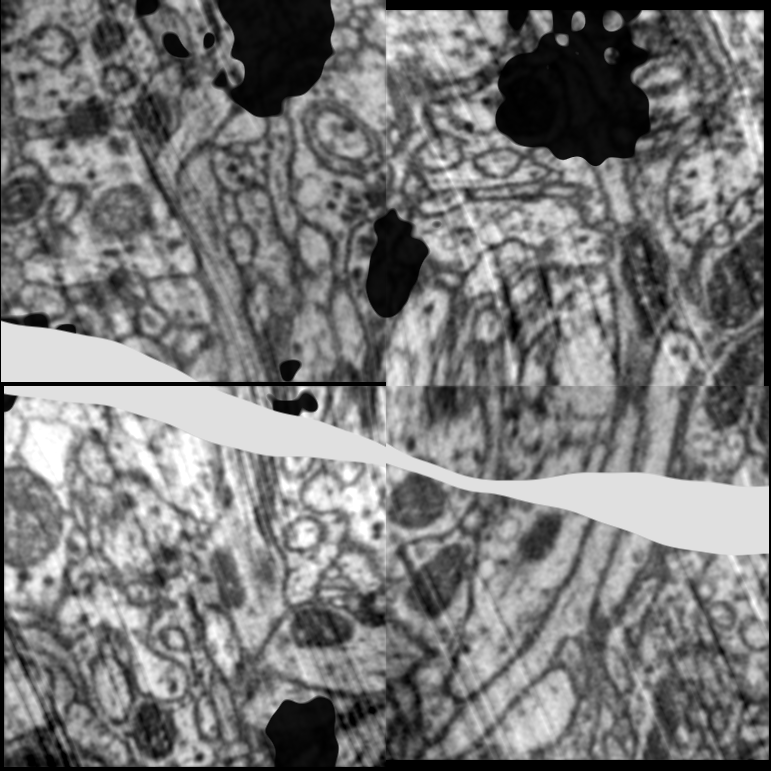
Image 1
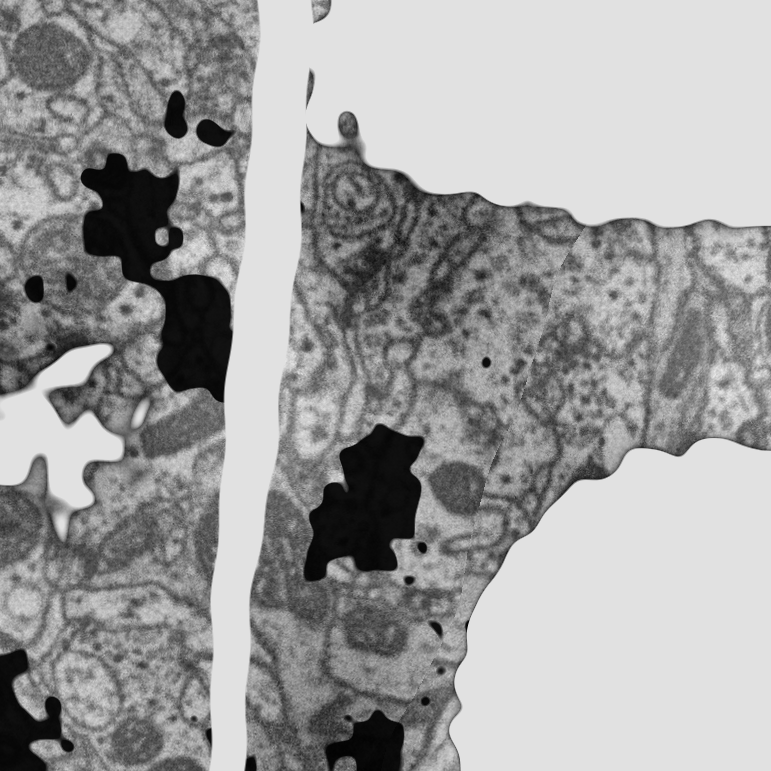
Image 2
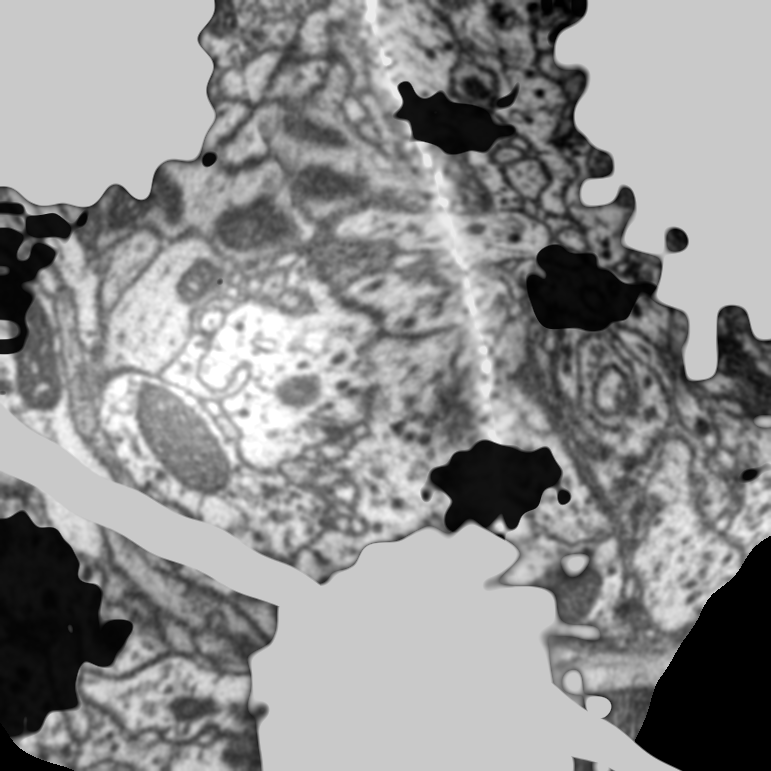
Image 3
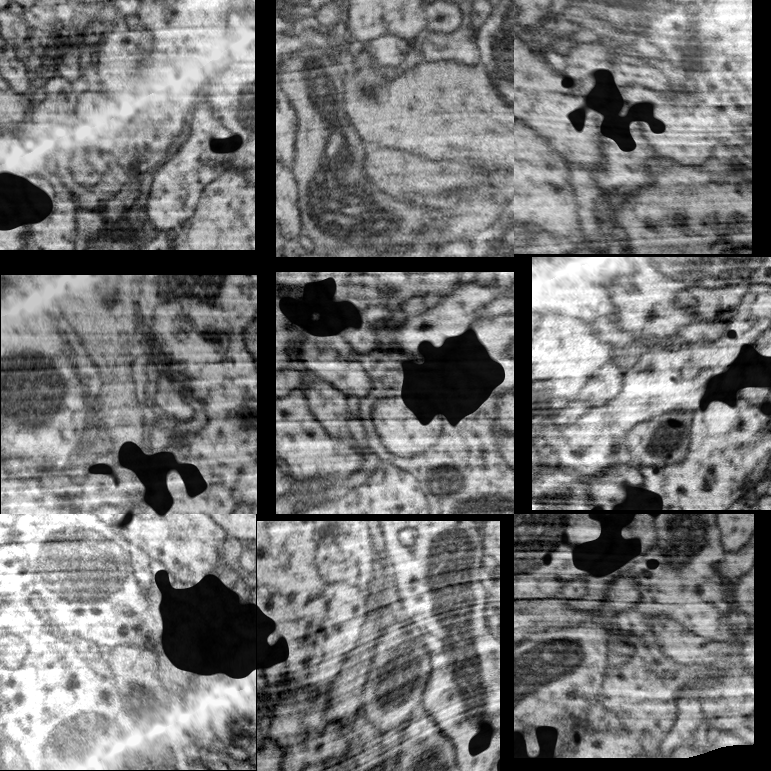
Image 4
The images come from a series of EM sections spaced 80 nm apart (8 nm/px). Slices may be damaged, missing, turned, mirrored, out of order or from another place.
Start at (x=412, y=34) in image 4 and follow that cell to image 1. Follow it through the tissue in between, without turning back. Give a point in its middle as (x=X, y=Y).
(x=397, y=497)

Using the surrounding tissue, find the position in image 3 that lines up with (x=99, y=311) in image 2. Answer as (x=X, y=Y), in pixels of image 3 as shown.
(x=590, y=162)

